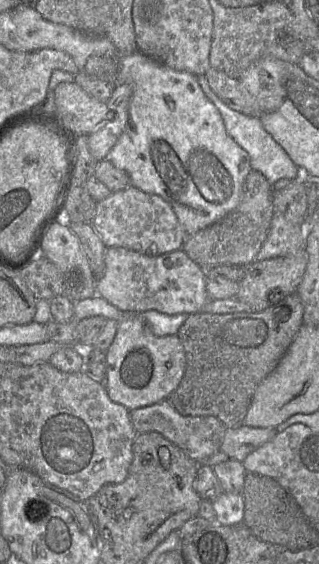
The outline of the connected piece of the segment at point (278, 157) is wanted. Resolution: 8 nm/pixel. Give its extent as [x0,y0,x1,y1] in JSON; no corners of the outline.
[197,75,297,187]

